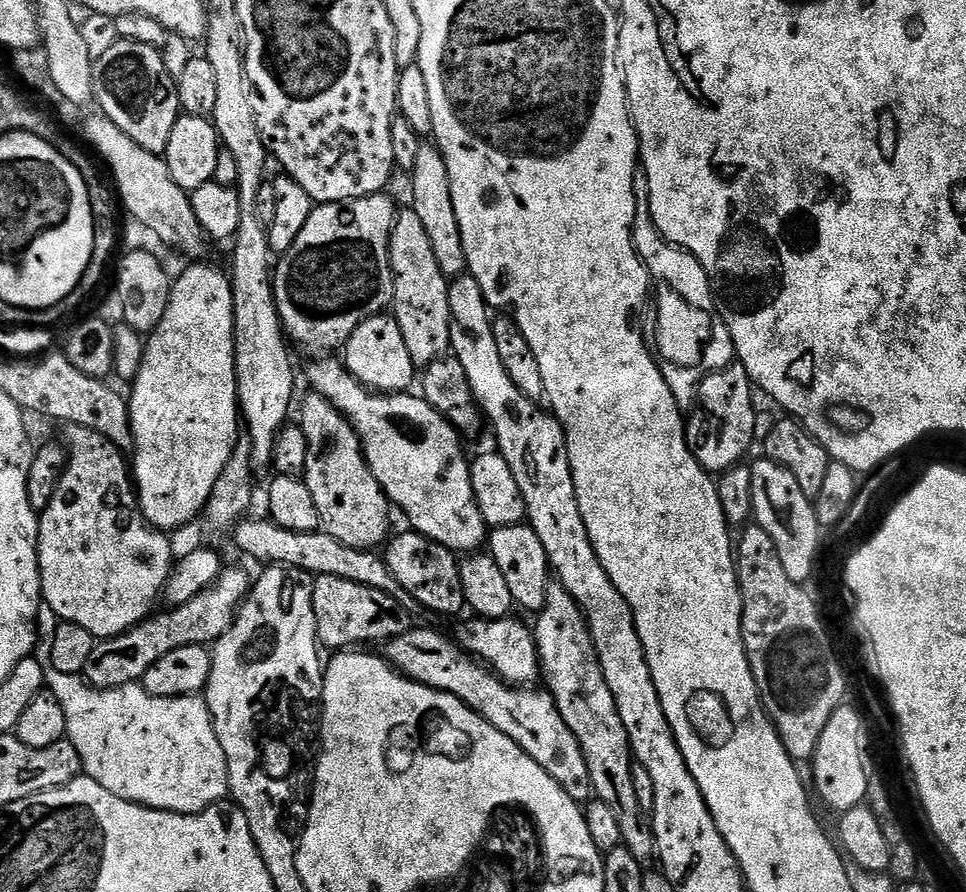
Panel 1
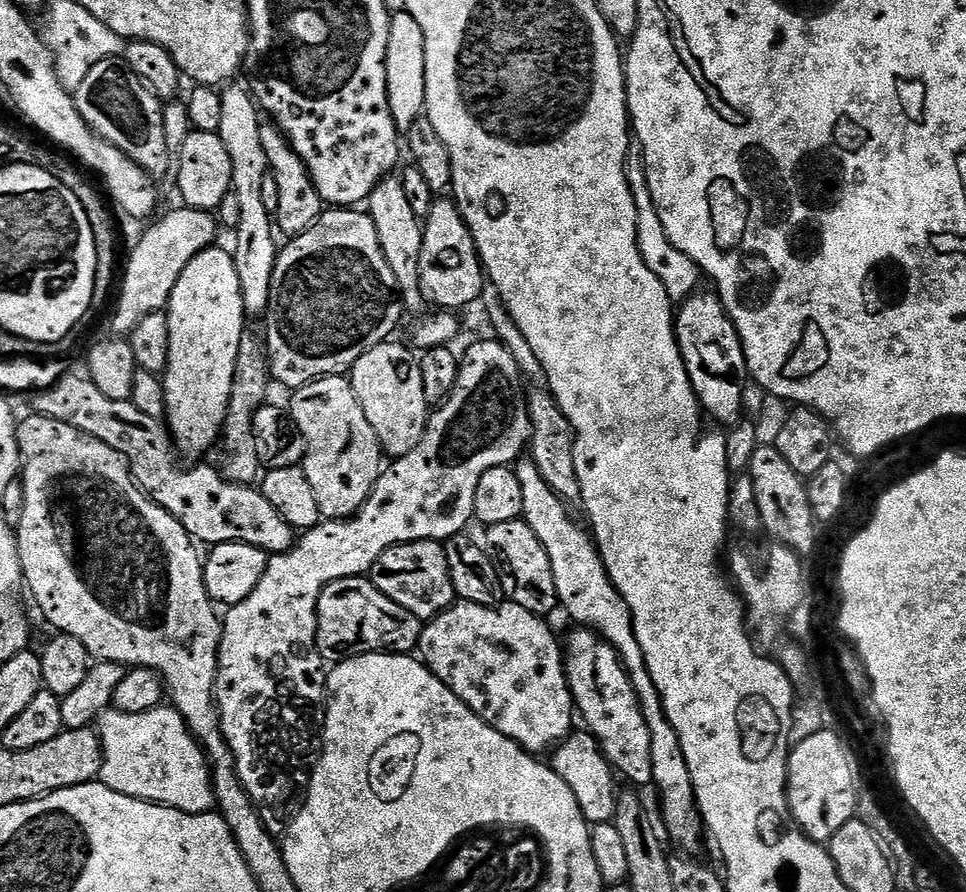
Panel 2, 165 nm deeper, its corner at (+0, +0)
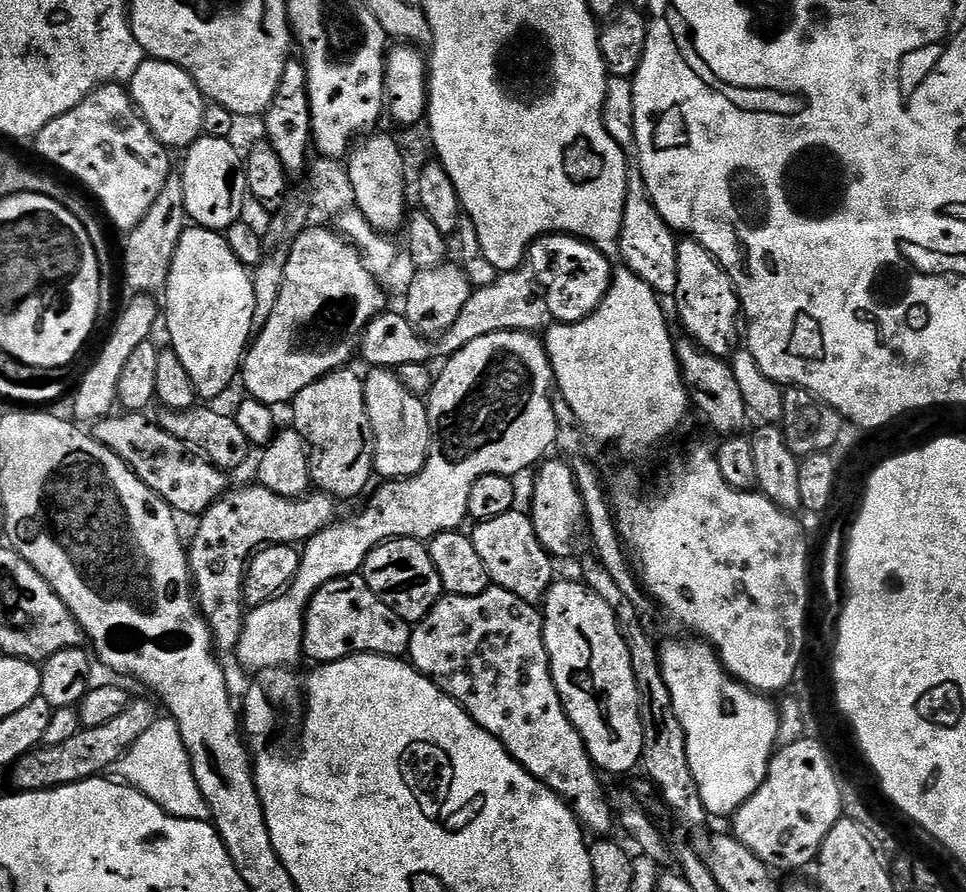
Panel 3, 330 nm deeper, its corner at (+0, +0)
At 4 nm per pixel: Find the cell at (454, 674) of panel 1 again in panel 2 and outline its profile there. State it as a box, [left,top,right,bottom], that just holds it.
[550,730,617,825]

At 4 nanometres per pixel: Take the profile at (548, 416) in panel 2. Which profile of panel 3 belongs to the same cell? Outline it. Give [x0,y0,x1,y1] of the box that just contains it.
[580,558,710,828]

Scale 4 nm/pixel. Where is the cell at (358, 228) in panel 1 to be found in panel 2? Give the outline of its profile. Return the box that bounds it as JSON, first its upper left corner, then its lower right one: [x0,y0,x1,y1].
[266,207,402,390]

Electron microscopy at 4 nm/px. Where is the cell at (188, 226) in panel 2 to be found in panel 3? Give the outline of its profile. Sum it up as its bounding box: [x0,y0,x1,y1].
[71,294,158,422]

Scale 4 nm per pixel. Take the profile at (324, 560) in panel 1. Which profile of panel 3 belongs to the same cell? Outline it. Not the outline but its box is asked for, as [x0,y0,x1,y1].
[95,412,230,518]

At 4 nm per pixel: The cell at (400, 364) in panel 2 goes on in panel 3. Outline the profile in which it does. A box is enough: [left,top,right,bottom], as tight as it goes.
[364,368,432,481]

